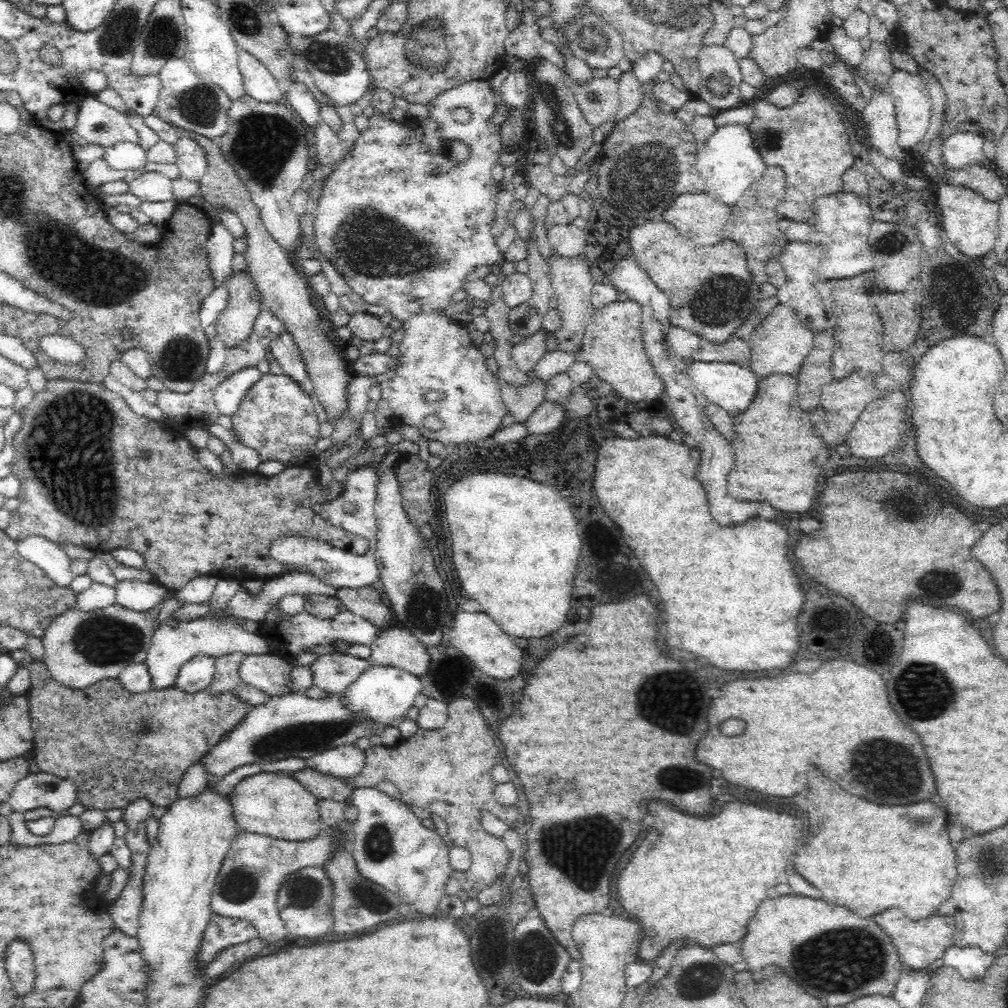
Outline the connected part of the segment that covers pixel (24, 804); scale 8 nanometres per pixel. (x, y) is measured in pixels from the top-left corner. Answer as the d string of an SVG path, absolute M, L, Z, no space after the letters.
M28 772L14 784L9 803L12 811L24 813L32 808L49 808L53 815L68 811L77 803L78 789L70 778L44 772Z

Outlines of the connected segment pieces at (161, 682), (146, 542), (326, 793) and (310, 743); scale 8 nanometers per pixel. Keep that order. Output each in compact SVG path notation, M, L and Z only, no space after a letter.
M169 617L161 625L158 630L154 631L144 660L148 673L150 673L150 686L154 690L174 686L180 667L196 654L209 654L212 658L218 658L230 652L245 652L248 655L270 653L265 638L259 634L247 632L238 623L214 621L206 617L193 621L176 621Z
M53 379L47 382L46 388L39 393L35 393L32 401L24 408L21 413L22 426L16 433L13 440L14 460L11 466L11 475L20 482L21 488L17 499L19 506L11 512L11 519L5 533L14 541L22 541L32 535L42 535L48 540L58 543L60 546L74 545L96 552L111 552L115 548L128 548L140 553L144 559L144 569L153 576L153 582L164 588L166 592L179 591L190 579L200 575L218 576L238 581L254 579L268 579L278 577L288 572L301 572L291 564L282 564L272 558L270 554L273 542L280 537L304 537L316 541L324 541L343 551L348 550L352 554L364 554L368 547L368 541L354 533L350 533L347 526L338 524L335 520L325 521L319 513L312 510L311 505L315 502L323 503L326 498L333 501L342 493L345 484L333 481L330 491L324 493L320 478L315 472L311 472L308 467L286 467L281 474L274 477L264 477L257 472L238 470L232 476L215 476L206 468L200 465L197 450L186 441L182 436L168 432L161 421L150 420L144 416L136 415L128 406L123 398L114 391L110 390L104 383L88 383L83 381L72 381L67 379Z
M310 767L294 771L290 774L302 786L306 787L318 800L334 800L336 802L348 803L353 793L353 788L346 786L340 779L331 774L322 774Z
M297 693L270 697L260 706L251 708L242 722L220 739L220 742L216 742L198 760L198 764L204 774L210 776L210 780L215 780L244 765L259 765L291 758L312 760L318 753L353 745L363 736L379 736L384 729L397 726L396 722L416 721L418 715L419 709L410 706L393 724L381 724L373 720L370 722L367 716L361 716L347 708L341 699L341 693L328 693L324 698L311 698Z

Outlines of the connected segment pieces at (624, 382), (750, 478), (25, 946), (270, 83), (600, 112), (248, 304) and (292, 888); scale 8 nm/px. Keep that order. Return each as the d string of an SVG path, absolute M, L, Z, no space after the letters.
M634 300L614 301L594 310L587 322L579 360L588 363L600 379L630 402L656 401L665 392L663 380L656 374L645 351L641 330L641 306Z
M773 374L761 378L756 397L750 406L738 415L733 416L735 437L731 442L736 450L736 466L728 476L728 492L736 500L748 500L748 502L770 502L772 508L784 510L784 512L808 512L816 498L818 488L818 476L824 470L824 464L828 460L828 448L820 436L814 434L810 422L800 418L798 422L792 420L796 416L796 396L798 381L796 376L790 374Z
M12 940L12 944L8 944L6 948L6 968L7 974L13 984L13 989L17 996L22 996L26 992L30 992L35 978L34 951L32 944L22 940Z
M239 50L238 64L246 95L263 103L284 103L284 89L256 57Z
M565 75L565 81L573 90L583 115L593 128L608 122L618 112L618 83L613 77L592 77L584 84L573 84L572 79Z
M247 266L244 270L232 270L230 277L225 280L224 287L228 291L228 302L216 319L215 330L228 349L243 344L249 338L255 320L264 305L261 302L263 298L260 291L257 289L257 282L251 277Z
M308 867L297 871L278 891L277 905L281 919L289 932L296 936L302 936L302 938L326 936L333 930L335 921L332 914L334 883L328 879L322 867Z

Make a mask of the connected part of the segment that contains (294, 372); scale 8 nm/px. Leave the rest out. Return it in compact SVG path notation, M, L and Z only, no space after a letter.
M285 332L278 339L274 340L271 352L275 361L282 367L282 372L285 376L298 383L302 388L310 386L310 380L300 357L300 352L290 334Z

